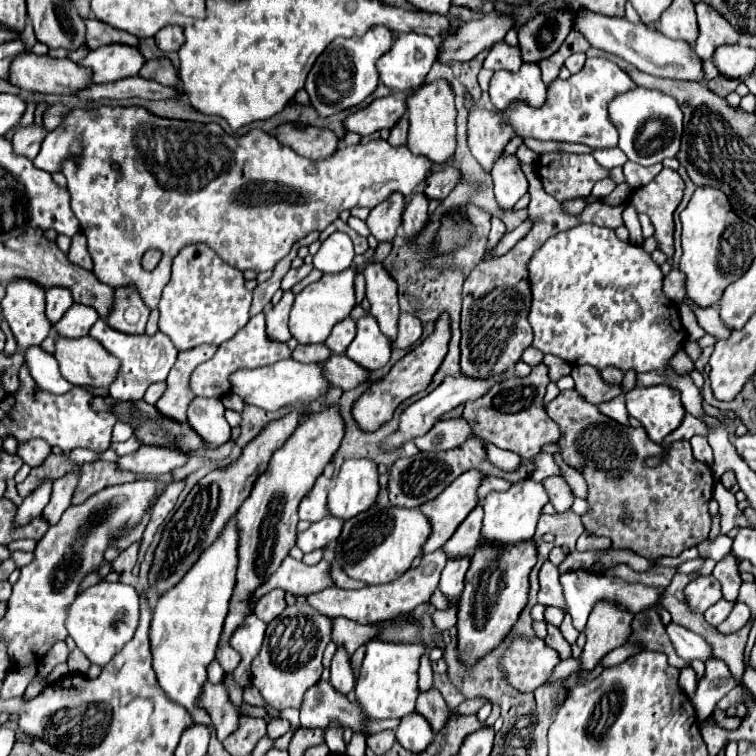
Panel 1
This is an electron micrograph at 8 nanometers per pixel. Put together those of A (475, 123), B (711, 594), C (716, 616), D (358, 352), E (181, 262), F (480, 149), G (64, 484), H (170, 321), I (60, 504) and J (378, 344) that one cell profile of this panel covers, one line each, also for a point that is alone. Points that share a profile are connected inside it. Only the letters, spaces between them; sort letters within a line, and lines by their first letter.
A F
B
C
D J
E H
G I

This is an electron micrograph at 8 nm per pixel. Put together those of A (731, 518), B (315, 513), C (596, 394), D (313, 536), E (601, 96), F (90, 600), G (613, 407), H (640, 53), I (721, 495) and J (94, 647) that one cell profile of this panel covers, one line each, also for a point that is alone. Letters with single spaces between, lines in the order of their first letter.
A I
B
C
D
E
F J
G
H

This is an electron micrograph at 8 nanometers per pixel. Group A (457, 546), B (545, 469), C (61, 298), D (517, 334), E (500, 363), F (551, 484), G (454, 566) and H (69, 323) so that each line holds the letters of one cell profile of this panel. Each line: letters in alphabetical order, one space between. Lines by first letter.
A
B
C
D E
F
G
H

